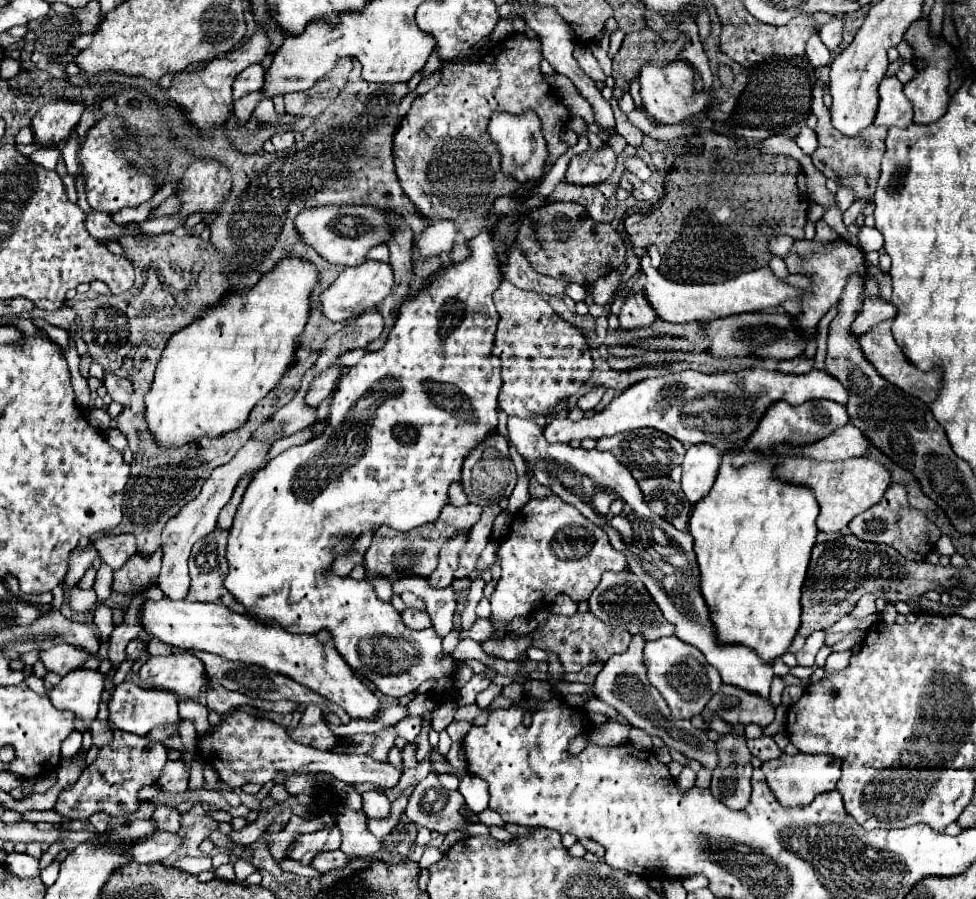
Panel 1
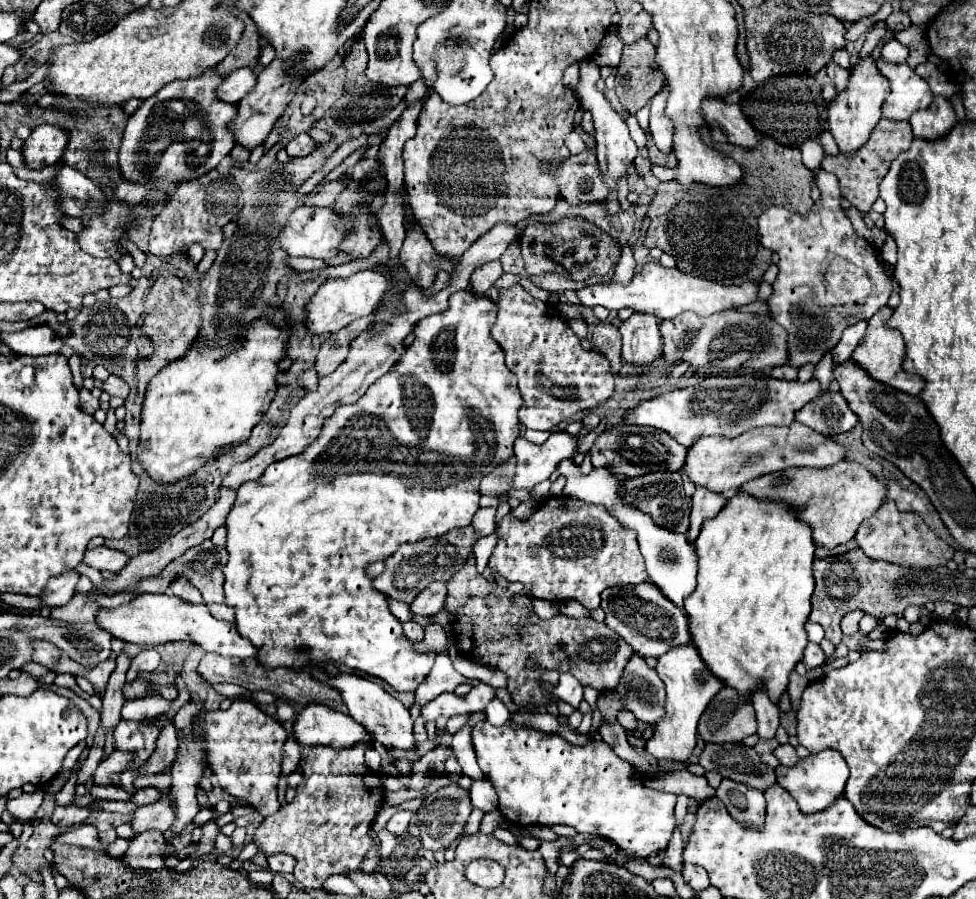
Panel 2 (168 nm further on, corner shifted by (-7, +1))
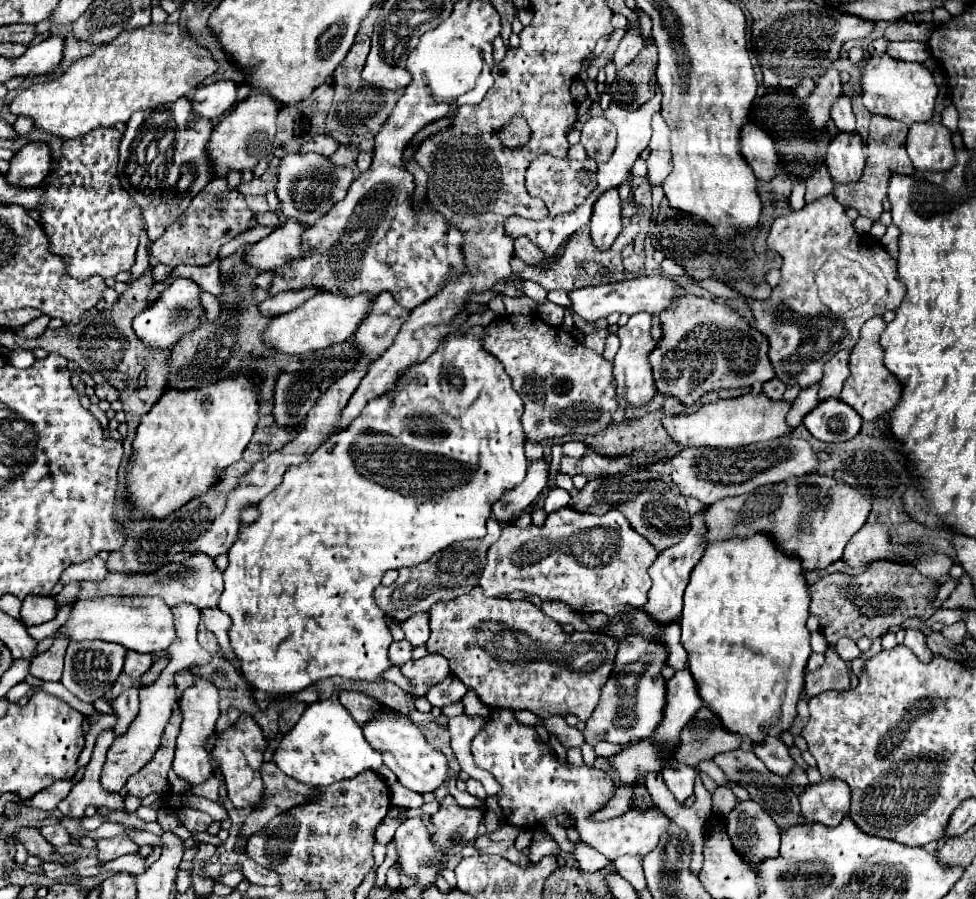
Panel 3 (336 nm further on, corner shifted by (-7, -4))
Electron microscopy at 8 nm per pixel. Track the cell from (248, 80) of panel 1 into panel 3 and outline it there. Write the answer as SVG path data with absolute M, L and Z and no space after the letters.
M228 80L196 88L194 98L192 98L194 118L196 120L198 118L214 120L214 118L224 116L234 106L236 90L238 90L238 86L234 82L228 82Z

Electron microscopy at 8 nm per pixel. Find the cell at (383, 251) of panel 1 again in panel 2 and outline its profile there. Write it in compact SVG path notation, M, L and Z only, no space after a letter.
M288 257L288 259L286 259L286 264L296 271L313 271L328 267L328 265L321 259L313 259L307 257Z

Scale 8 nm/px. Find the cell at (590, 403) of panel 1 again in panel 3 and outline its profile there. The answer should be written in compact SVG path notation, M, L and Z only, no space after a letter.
M578 440L566 442L566 444L562 444L562 454L572 456L572 458L582 458L586 454L586 446L582 442L578 442Z

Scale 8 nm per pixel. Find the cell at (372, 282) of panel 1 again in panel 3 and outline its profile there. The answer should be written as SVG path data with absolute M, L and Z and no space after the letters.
M318 292L314 298L306 300L296 310L274 316L268 322L268 328L264 330L262 340L268 348L272 348L280 354L288 354L288 356L300 356L302 354L304 356L312 350L328 348L328 344L336 344L336 342L344 342L344 340L352 338L356 328L360 326L360 320L364 320L364 316L368 314L370 306L372 306L372 302L364 294L342 298L336 294Z

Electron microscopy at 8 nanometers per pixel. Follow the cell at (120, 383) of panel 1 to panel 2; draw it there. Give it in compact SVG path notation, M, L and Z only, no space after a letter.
M110 375L110 377L104 381L102 389L108 391L112 397L122 397L122 399L126 399L128 393L130 393L128 383L126 383L122 377L116 377L116 375Z

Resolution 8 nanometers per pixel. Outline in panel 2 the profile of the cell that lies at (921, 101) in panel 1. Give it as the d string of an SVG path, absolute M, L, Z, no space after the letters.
M934 95L932 105L928 109L916 111L916 115L912 115L910 119L912 133L914 137L920 137L920 139L942 137L954 127L954 123L956 123L954 107L942 95Z

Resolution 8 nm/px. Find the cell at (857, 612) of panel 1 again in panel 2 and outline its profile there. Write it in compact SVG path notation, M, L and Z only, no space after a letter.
M852 611L848 615L844 615L842 619L842 633L844 635L850 635L850 633L856 633L858 631L858 621L864 617L864 611Z

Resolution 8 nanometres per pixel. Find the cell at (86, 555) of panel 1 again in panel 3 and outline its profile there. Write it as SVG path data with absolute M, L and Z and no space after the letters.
M28 596L20 608L20 622L28 626L44 624L56 616L56 602L52 596Z

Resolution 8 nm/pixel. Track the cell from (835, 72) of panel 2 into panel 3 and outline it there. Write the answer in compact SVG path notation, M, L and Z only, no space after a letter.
M840 96L840 100L836 100L832 108L832 122L836 130L842 134L856 132L856 120L854 120L854 112L852 112L848 96Z

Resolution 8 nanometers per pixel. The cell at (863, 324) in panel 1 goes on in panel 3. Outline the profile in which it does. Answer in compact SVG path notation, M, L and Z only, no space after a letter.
M850 350L838 352L828 364L824 366L824 376L820 380L820 390L818 390L818 400L828 400L828 398L838 398L842 384L848 376L848 356Z

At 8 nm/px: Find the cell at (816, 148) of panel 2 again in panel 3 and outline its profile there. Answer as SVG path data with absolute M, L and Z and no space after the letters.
M798 180L796 186L792 188L792 194L790 194L790 206L792 210L800 210L804 208L804 188L806 188L806 182L804 180Z

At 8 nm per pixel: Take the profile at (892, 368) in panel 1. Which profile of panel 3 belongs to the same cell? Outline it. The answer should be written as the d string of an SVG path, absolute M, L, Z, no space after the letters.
M874 316L872 320L868 320L860 332L860 340L858 344L852 348L850 358L848 358L848 366L850 366L850 376L844 382L844 388L840 392L840 398L850 404L864 420L876 420L886 416L900 398L900 382L884 368L882 358L884 358L884 350L878 344L880 332L886 328L886 322L880 316Z

